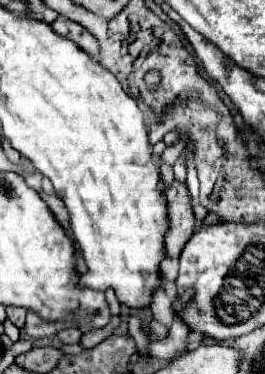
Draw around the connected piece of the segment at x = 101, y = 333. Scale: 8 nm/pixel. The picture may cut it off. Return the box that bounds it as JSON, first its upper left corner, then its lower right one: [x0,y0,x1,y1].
[80,316,122,348]

